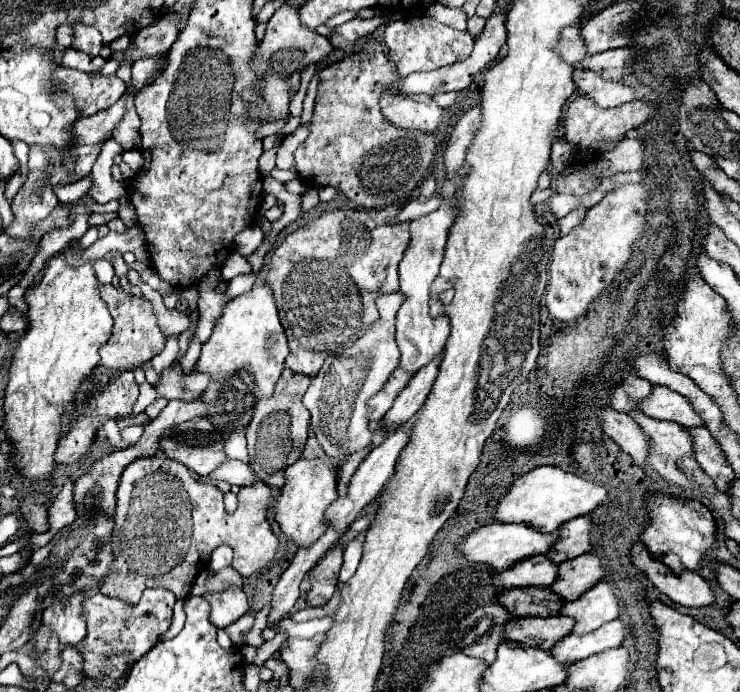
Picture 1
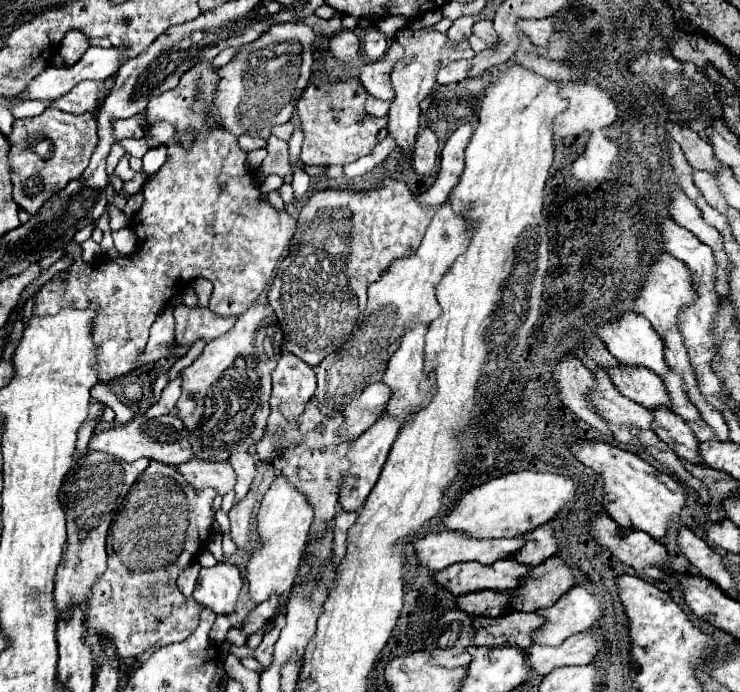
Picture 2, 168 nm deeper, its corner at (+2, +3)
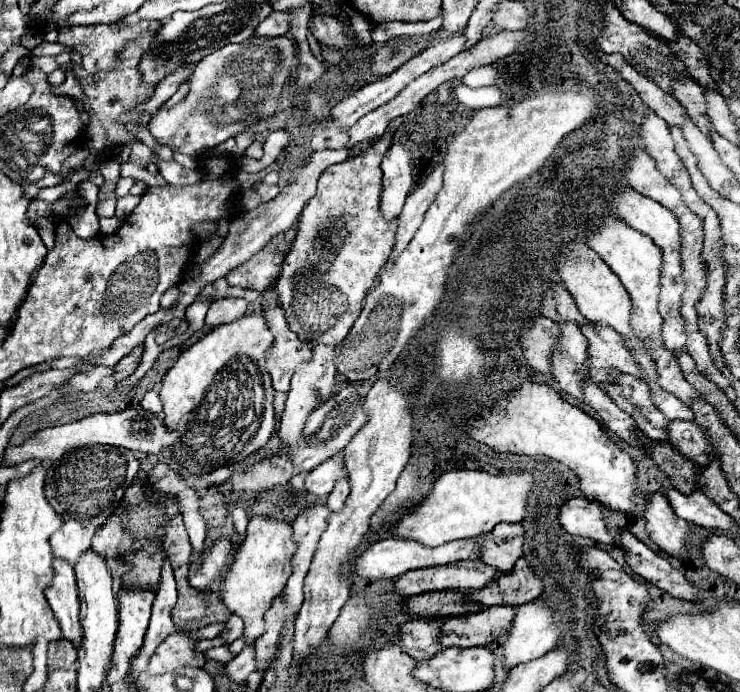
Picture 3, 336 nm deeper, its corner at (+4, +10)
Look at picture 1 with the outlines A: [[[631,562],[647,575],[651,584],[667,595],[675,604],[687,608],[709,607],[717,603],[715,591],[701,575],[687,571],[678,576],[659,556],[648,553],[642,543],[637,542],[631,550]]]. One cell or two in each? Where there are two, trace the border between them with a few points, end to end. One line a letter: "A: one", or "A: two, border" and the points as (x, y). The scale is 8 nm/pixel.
A: one

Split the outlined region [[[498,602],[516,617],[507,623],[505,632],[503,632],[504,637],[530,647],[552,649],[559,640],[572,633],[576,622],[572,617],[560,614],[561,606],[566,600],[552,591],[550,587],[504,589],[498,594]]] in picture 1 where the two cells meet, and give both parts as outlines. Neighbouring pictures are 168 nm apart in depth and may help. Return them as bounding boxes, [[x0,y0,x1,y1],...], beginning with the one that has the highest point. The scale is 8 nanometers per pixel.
[[498,587,566,618],[504,615,575,650]]

